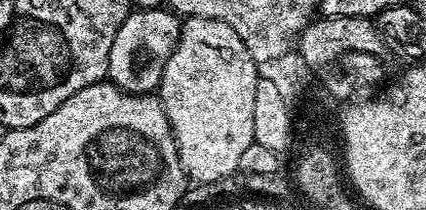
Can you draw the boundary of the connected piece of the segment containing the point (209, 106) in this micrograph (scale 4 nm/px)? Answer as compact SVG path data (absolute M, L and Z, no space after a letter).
M187 18L178 31L178 42L172 56L164 64L162 83L156 94L162 99L162 108L178 145L180 164L191 183L201 184L220 181L239 173L240 155L255 142L252 132L252 112L256 101L256 84L260 77L259 63L252 60L244 40L220 20L211 18Z

